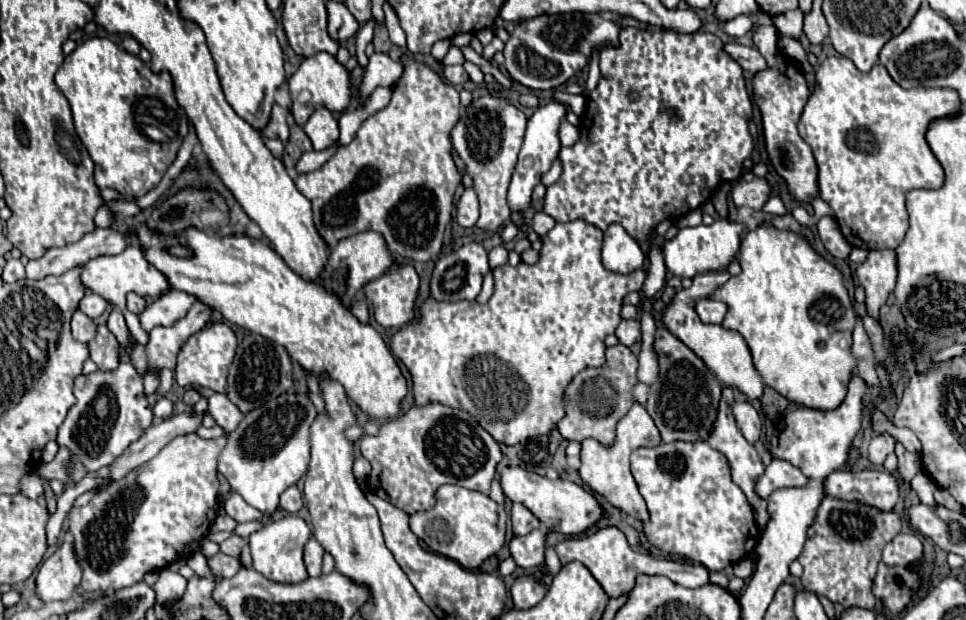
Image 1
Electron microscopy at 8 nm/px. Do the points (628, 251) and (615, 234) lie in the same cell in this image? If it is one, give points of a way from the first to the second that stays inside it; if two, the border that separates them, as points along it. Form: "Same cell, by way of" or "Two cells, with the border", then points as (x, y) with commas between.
Same cell, by way of (629, 248)

